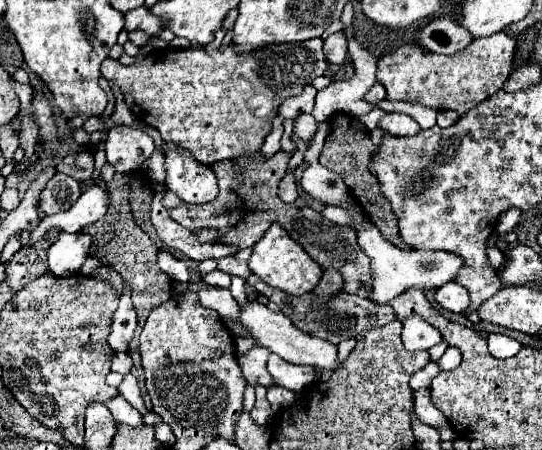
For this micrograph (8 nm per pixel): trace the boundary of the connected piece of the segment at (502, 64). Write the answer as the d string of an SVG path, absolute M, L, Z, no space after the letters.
M493 33L493 37L481 37L469 43L463 51L457 51L455 55L439 55L439 53L429 53L423 51L417 45L403 45L399 47L393 55L385 55L379 59L377 65L377 81L387 89L387 99L389 101L407 101L407 103L421 103L433 109L453 109L459 115L467 113L469 109L477 107L483 99L489 95L501 91L505 79L509 77L513 69L513 53L515 53L515 39L505 33Z

